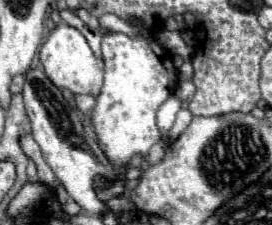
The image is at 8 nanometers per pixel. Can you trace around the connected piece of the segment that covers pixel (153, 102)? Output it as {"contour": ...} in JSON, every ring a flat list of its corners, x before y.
{"contour":[[143,30,139,38,129,38,125,34,113,32,103,36,103,62,105,62,105,82,97,96,91,120,97,134,97,142,107,156,109,164,119,172,115,180,105,176,95,178,95,190,99,200,109,202,125,194,127,180,121,176,131,164,133,156,145,156,149,148,161,140,161,132,155,122,157,108,171,96,177,86,177,70,173,66,171,54,153,40,153,36]]}

